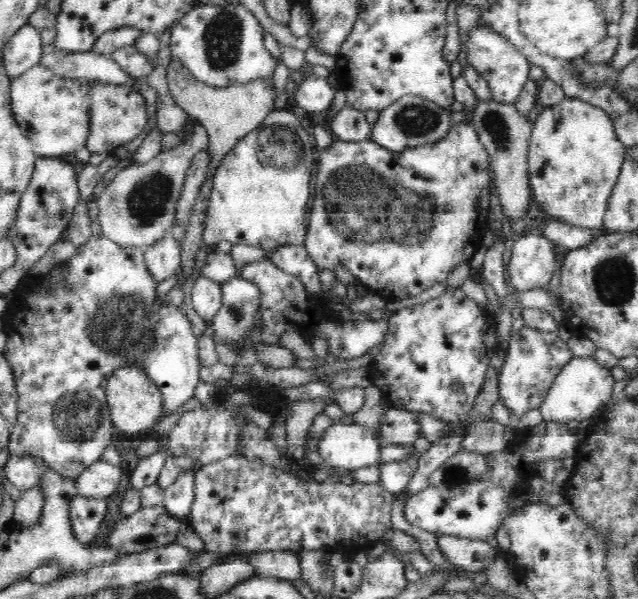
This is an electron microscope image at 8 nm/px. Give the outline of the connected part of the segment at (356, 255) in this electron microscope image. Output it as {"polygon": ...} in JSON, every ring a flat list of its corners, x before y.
{"polygon":[[463,75,458,76,454,80,454,92,455,100,462,103,464,107,463,111,468,119,466,122,454,123,452,131,435,145,428,144,427,146,418,148,408,148,406,152,398,154,374,143,370,139,355,142,345,142,336,139,332,145,320,151,320,157,318,157,319,169,318,173,316,173,316,185,314,185,314,195,318,195,318,197,314,197,314,201,310,202,314,203,314,207,311,207,310,225,308,225,304,243,305,251,308,252,309,259,312,259,312,263,318,265,320,269,322,267,334,269,336,263,342,261,372,293,378,293,384,299,406,299,410,295,420,295,424,289,432,287,438,281,446,282,448,273,460,261,470,261,474,253,478,251,478,247,483,246,482,237,485,237,485,234,482,231,486,231,486,227,489,227,489,224,486,223,486,213,489,212,489,202,492,195,491,159,488,156,487,150,479,140,478,132,474,127,471,117,474,107,481,102,481,99,470,89]]}

